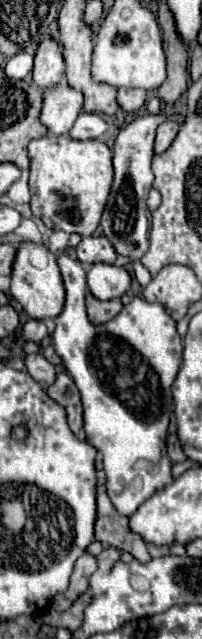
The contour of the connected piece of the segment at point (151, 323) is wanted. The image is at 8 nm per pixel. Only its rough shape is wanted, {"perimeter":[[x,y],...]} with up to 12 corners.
{"perimeter":[[85,270],[53,346],[119,514],[171,484],[165,438],[183,344],[163,304],[111,324],[85,312]]}

